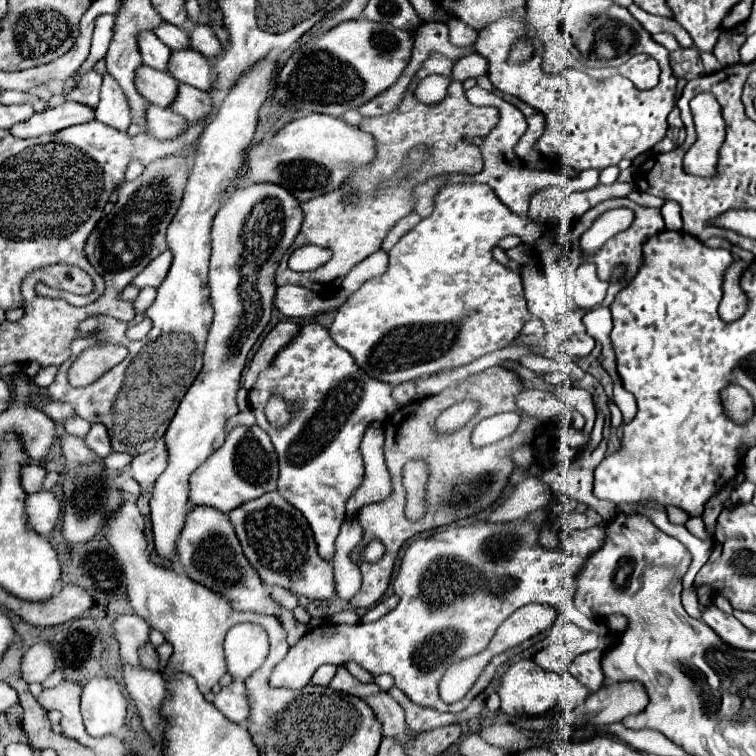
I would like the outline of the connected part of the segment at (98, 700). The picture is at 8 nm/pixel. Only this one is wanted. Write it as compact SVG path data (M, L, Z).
M94 676L84 684L82 718L90 736L118 734L126 720L126 696L112 676Z

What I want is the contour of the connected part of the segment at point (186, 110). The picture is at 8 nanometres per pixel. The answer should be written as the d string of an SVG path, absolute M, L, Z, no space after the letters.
M180 84L178 96L170 106L176 114L184 116L188 122L192 120L208 120L214 114L214 100L208 92L202 92L194 86Z

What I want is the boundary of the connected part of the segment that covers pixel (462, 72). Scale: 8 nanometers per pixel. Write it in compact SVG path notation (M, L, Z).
M468 54L464 58L460 58L453 67L451 79L464 82L470 78L478 78L482 74L486 74L488 62L480 56L480 54Z

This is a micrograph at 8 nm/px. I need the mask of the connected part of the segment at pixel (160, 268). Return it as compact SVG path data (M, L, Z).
M170 250L162 252L156 260L152 260L152 262L144 268L144 272L140 272L140 274L134 278L132 284L140 286L140 288L144 288L144 286L156 286L156 288L158 288L158 286L164 282L164 276L168 274L170 262L172 262L172 252L170 252Z

